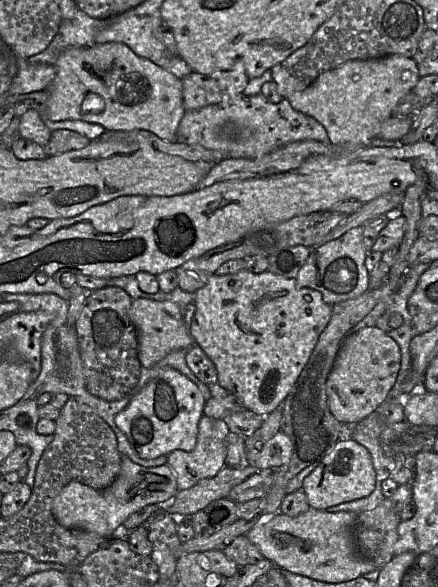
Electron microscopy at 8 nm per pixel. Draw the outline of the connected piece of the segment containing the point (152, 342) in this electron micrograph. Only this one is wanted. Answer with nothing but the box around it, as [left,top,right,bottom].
[129,298,194,368]

